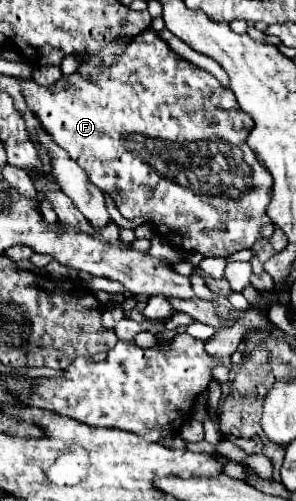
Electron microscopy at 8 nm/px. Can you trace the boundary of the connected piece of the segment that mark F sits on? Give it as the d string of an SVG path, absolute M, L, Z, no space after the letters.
M145 30L137 38L133 38L133 42L125 48L125 52L117 56L99 76L83 78L79 74L71 74L71 76L63 76L51 88L39 86L33 78L19 78L19 88L23 98L27 100L29 110L39 118L39 122L49 132L53 142L61 146L63 150L67 150L69 156L87 172L89 180L115 200L119 212L129 220L137 216L147 216L147 220L151 220L155 228L161 230L161 236L169 240L171 246L177 246L181 250L193 250L203 256L227 258L233 252L249 250L259 238L269 238L273 234L275 226L271 224L271 218L267 216L267 204L271 198L271 174L267 172L267 168L263 168L263 164L259 164L251 148L245 148L247 132L251 132L251 116L247 116L239 108L239 104L235 104L235 96L231 96L227 88L223 88L215 76L211 76L209 72L197 68L195 64L175 54L171 46L157 32Z

